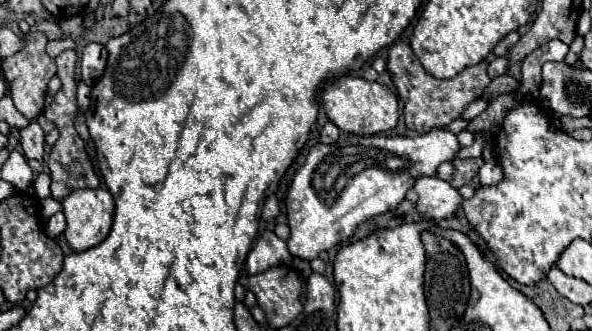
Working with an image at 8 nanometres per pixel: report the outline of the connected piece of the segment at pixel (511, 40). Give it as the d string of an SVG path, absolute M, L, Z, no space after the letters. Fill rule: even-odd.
M511 32L511 34L507 34L497 46L495 46L495 56L505 56L505 54L509 54L509 50L517 44L517 40L519 40L519 32Z

